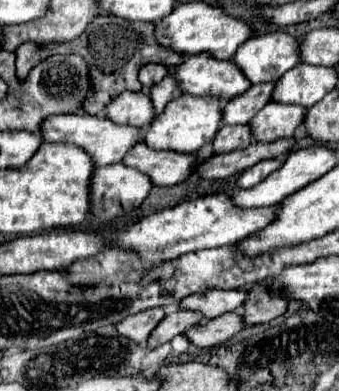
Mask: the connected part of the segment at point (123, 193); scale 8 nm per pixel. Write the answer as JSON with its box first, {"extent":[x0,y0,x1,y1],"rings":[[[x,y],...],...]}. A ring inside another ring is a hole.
{"extent":[91,165,153,223],"rings":[[[107,165],[95,169],[91,185],[91,213],[107,223],[113,217],[137,209],[149,195],[153,183],[149,175],[127,167]]]}

